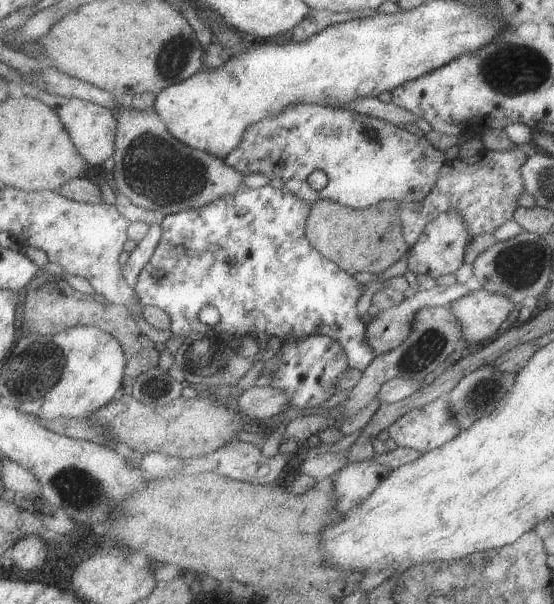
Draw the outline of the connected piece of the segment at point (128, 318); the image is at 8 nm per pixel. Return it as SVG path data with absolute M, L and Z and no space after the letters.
M60 279L51 282L27 294L24 304L24 325L26 334L58 335L72 327L98 326L102 330L116 336L122 343L127 356L124 385L131 387L136 384L137 377L156 368L160 362L160 352L156 350L155 342L142 332L137 317L130 312L128 306L108 302L98 303L92 296L84 294Z

